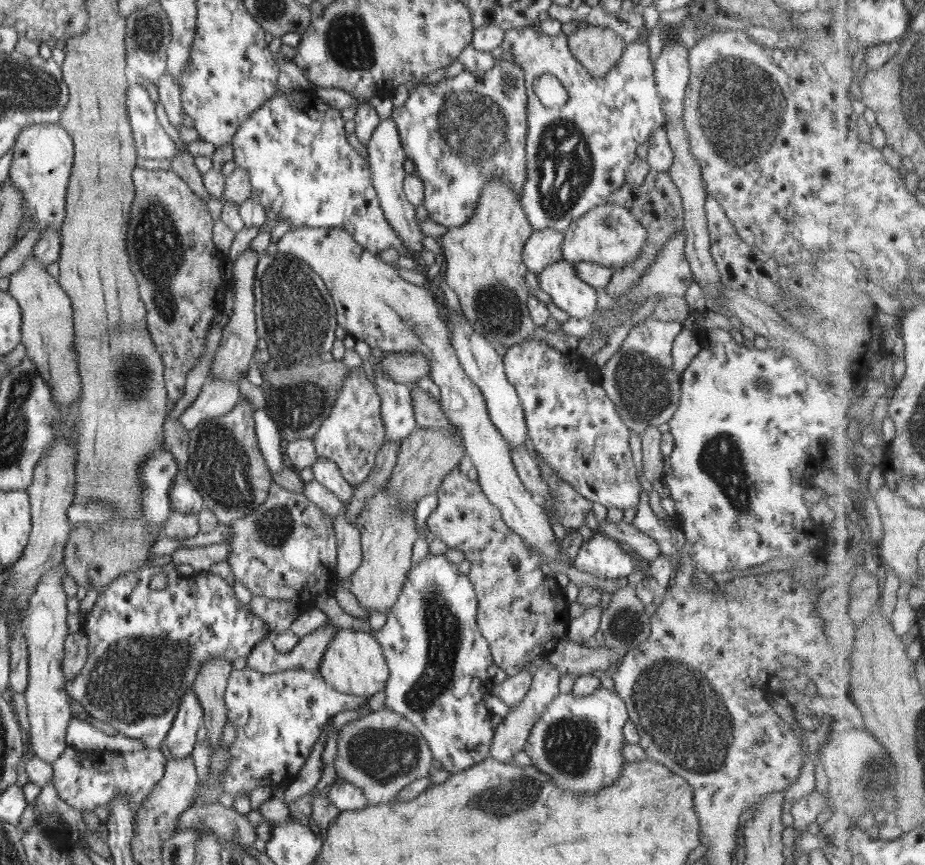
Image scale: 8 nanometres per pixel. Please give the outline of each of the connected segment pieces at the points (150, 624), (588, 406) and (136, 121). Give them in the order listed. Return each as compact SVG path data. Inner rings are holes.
M172 563L164 566L146 566L117 576L109 585L104 587L101 595L97 595L90 614L82 618L82 630L84 630L83 632L88 637L88 658L80 674L72 680L68 679L65 682L66 692L73 700L77 700L89 715L102 722L108 722L110 726L118 730L120 735L142 740L146 749L159 749L161 745L164 745L175 714L179 709L181 698L188 689L192 688L196 675L205 660L214 656L224 657L230 662L241 656L247 658L247 654L258 641L266 638L266 636L271 636L268 625L260 619L260 616L256 616L251 611L249 604L246 605L236 601L232 586L228 585L220 575L211 574L209 571L200 571L195 572L192 576L181 576L177 573L175 565Z
M527 340L520 344L512 344L512 347L507 350L506 355L503 357L505 374L507 380L511 386L514 386L517 395L520 398L521 406L524 410L526 427L528 436L532 440L532 446L537 451L541 458L550 465L551 470L558 474L559 478L562 478L569 486L572 486L574 491L578 492L578 495L582 495L584 498L591 500L592 502L599 502L609 508L619 508L624 510L626 508L635 508L639 505L639 496L642 492L642 484L637 478L637 471L634 462L632 461L632 451L630 451L630 429L621 421L618 412L616 412L616 406L614 402L610 400L610 397L606 395L606 392L602 390L602 386L599 383L599 374L597 368L591 366L588 360L584 360L582 357L577 356L575 352L566 353L559 352L556 348L548 346L546 342L542 340Z
M139 81L129 86L127 109L133 130L134 146L143 158L167 159L170 164L178 153L188 152L188 146L177 146L162 129L156 117L155 103L145 85Z

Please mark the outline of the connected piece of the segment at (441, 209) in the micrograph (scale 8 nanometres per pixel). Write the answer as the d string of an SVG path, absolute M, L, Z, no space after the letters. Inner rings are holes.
M503 51L500 57L495 58L494 66L490 70L486 72L464 70L456 76L442 79L437 85L429 85L426 83L425 85L422 84L420 88L409 87L409 97L404 105L401 107L393 107L390 117L393 118L397 126L404 153L406 153L407 158L414 163L415 174L422 179L425 188L425 199L423 204L434 222L442 224L442 226L446 226L448 229L466 224L475 213L475 208L478 206L479 198L483 193L483 187L487 184L488 180L496 176L497 178L501 178L517 196L520 196L521 201L523 186L527 179L527 156L524 150L529 127L527 104L528 95L526 94L523 70L520 65L515 63L513 54L510 51Z

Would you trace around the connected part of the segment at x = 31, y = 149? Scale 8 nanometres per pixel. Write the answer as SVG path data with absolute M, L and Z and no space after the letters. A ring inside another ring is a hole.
M42 123L24 127L13 147L7 178L23 194L23 218L28 218L28 226L38 224L41 235L51 228L61 228L65 218L67 190L75 155L75 147L70 137L59 123Z

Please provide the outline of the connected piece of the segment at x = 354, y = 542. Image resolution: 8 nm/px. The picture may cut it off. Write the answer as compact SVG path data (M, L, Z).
M340 514L333 517L333 527L337 538L336 576L341 580L348 579L361 565L363 552L361 549L361 532L354 523Z

